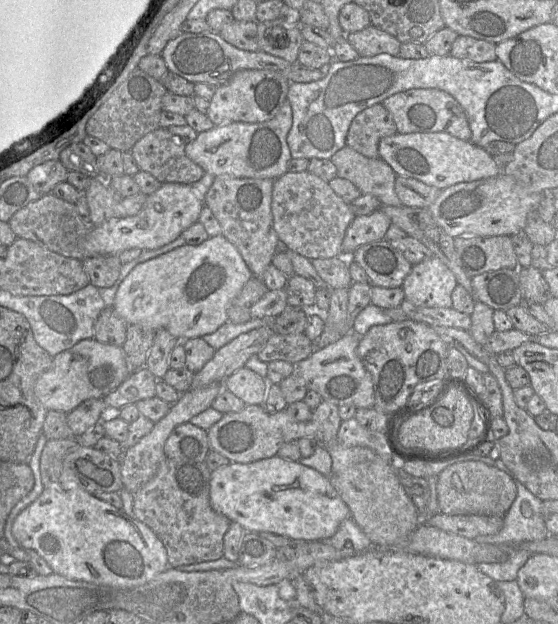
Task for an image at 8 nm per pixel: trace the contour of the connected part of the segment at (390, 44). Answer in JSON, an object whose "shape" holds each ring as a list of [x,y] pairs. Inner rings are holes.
{"shape":[[[373,25],[345,34],[345,37],[362,57],[372,57],[383,53],[398,56],[402,44],[394,36]]]}

